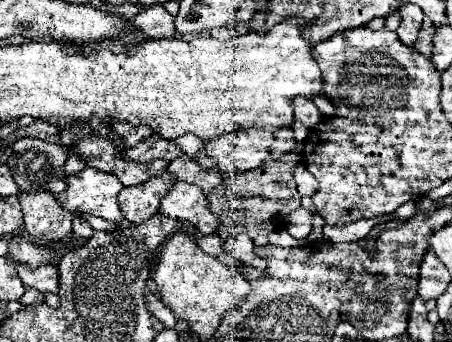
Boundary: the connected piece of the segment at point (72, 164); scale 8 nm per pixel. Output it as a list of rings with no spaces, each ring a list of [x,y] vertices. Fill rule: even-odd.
[[[70,153],[70,155],[68,155],[68,161],[66,161],[66,165],[64,165],[66,175],[78,173],[78,171],[82,171],[82,169],[84,169],[84,161],[78,157],[78,153]]]

